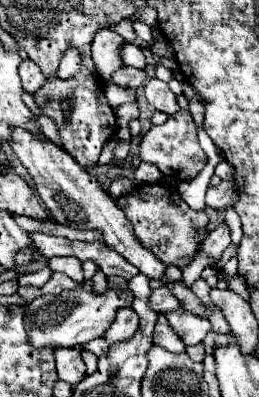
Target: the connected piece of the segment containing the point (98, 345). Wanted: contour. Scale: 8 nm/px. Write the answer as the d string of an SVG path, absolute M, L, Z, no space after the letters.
M102 338L94 339L82 346L90 353L94 353L96 357L102 357L102 355L106 355L106 351L109 351L109 345Z

